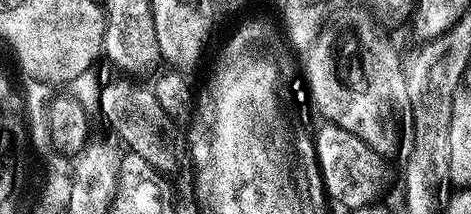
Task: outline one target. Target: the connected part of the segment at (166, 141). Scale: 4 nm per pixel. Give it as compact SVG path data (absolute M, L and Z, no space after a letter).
M128 79L120 80L124 81L114 81L103 87L100 93L101 113L128 145L129 152L141 155L160 173L173 175L188 153L185 132L166 114L151 88L140 87L138 85L141 84Z

